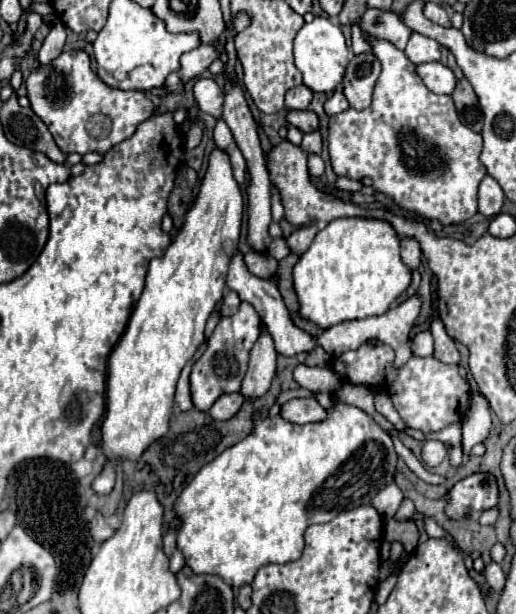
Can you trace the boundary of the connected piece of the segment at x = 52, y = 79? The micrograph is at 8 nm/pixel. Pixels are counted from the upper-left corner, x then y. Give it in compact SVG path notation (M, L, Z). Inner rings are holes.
M65 51L57 59L53 59L49 65L37 67L27 77L27 97L31 101L31 109L35 111L35 115L49 127L49 131L55 137L55 143L59 145L59 149L63 153L81 153L81 155L91 153L91 151L95 151L95 153L107 153L113 145L129 139L135 133L137 125L143 123L143 121L147 121L153 115L153 109L155 109L153 101L145 93L141 93L141 91L121 91L121 89L113 89L113 87L105 85L97 77L95 69L91 67L91 57L85 51L69 51L69 53ZM95 113L103 113L103 115L111 117L111 123L113 123L109 137L103 139L103 141L101 139L93 139L87 133L87 129L85 129L89 117L95 115Z

